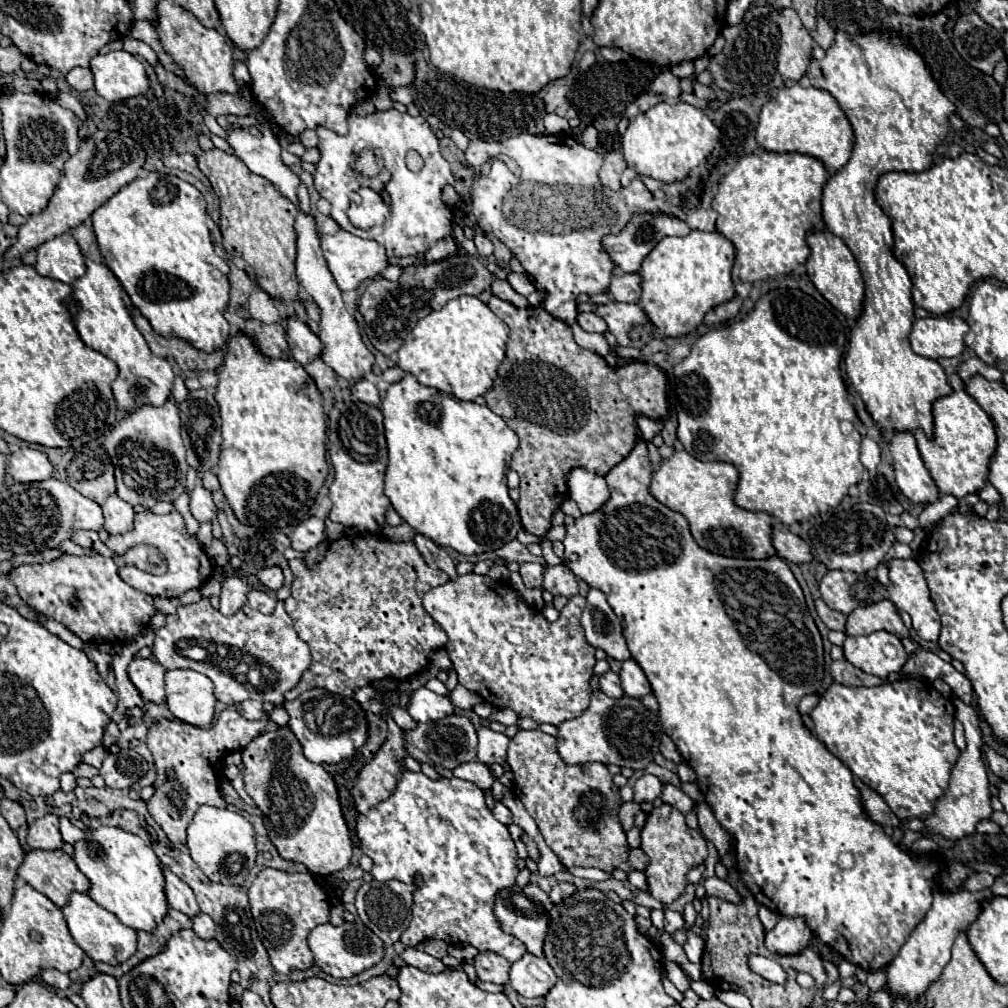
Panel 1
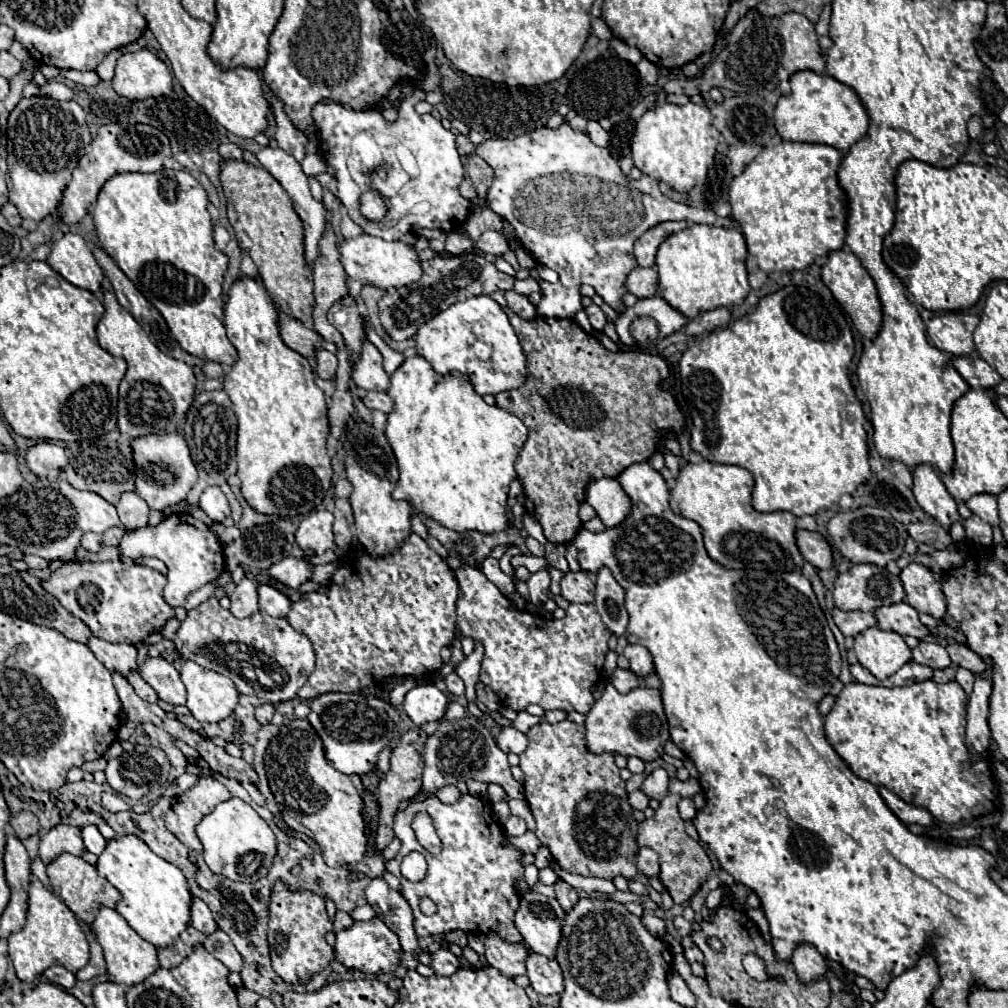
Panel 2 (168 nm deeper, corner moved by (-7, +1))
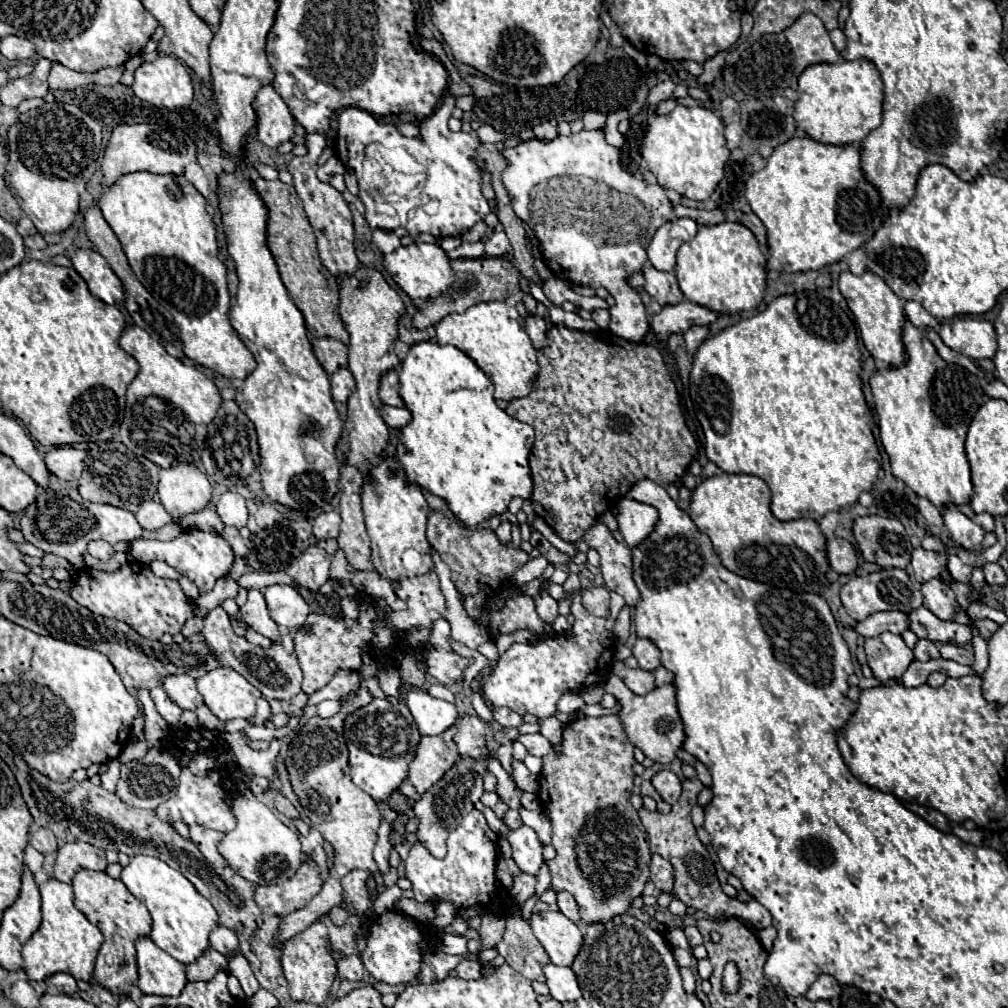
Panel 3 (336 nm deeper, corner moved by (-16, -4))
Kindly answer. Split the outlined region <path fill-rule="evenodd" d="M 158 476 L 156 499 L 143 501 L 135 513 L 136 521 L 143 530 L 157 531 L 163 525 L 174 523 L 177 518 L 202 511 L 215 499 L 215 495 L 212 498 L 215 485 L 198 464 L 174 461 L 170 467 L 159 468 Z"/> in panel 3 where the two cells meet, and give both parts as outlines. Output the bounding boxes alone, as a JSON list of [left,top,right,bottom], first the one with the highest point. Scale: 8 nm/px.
[[156,461,214,518],[135,499,176,531]]

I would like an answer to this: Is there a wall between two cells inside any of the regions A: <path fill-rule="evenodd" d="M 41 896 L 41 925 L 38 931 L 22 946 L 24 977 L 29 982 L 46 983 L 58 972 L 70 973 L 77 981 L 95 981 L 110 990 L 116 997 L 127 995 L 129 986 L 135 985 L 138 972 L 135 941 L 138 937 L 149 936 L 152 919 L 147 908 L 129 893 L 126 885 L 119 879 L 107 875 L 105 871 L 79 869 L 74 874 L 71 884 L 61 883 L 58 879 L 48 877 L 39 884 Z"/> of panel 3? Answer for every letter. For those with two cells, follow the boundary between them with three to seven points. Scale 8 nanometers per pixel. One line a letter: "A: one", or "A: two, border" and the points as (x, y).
A: two, border (71, 884), (73, 904), (99, 930), (103, 937), (94, 963), (93, 980)

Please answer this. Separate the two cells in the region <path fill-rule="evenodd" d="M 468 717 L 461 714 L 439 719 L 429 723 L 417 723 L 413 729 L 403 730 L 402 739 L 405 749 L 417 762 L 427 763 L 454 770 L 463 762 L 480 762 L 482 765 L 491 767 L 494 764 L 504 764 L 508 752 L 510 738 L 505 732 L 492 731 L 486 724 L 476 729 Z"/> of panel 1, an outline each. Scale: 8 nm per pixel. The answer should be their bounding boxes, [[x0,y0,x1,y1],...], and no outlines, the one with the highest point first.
[[402,714,477,770],[476,724,510,767]]

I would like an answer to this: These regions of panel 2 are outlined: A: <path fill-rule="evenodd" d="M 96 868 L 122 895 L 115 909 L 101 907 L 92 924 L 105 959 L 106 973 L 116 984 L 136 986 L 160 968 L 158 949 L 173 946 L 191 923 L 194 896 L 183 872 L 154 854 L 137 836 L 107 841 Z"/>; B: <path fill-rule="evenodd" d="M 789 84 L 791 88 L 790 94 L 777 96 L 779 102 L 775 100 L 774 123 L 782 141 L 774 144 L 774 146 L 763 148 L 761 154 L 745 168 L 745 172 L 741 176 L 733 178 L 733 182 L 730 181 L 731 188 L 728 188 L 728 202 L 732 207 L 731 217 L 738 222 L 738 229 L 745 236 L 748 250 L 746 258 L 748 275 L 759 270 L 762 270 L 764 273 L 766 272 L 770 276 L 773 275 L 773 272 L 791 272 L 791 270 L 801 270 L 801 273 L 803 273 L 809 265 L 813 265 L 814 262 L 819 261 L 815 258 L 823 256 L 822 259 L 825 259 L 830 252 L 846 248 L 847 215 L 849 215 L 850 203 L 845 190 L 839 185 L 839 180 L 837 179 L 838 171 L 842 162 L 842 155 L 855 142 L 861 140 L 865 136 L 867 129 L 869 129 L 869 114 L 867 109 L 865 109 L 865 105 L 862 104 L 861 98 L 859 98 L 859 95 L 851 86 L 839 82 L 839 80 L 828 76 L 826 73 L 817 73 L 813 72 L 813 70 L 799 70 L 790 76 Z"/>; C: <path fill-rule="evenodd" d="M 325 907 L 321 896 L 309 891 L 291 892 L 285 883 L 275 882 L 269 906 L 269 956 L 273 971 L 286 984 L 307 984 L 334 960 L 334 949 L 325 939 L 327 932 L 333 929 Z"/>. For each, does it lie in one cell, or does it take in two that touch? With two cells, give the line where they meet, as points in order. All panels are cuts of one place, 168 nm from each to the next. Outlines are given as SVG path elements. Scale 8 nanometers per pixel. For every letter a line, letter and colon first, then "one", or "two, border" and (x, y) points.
A: two, border (115, 909), (143, 938), (157, 949)
B: two, border (782, 140), (827, 143), (836, 147), (842, 154)
C: one

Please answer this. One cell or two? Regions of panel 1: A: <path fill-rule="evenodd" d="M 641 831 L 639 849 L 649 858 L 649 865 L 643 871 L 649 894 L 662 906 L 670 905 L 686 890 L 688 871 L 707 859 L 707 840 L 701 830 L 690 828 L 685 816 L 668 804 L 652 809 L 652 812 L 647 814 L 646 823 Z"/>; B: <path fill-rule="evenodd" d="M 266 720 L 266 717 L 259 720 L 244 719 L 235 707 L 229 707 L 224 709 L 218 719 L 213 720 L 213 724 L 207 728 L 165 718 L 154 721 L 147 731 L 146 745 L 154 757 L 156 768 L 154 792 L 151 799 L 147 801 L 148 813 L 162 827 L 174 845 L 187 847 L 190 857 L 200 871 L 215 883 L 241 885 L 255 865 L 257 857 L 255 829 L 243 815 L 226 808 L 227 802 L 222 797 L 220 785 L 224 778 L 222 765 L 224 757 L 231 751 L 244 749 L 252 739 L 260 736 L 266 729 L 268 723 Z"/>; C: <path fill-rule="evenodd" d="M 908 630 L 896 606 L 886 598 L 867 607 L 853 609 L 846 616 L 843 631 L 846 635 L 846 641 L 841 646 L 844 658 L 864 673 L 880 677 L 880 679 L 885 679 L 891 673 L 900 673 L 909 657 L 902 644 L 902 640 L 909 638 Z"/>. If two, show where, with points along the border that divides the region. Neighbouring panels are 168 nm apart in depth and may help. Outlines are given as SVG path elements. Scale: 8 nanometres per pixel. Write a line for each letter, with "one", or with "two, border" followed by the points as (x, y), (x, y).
A: one
B: two, border (225, 808), (202, 804), (187, 825), (184, 845)
C: two, border (846, 636), (868, 634), (875, 630), (887, 630), (901, 640)

